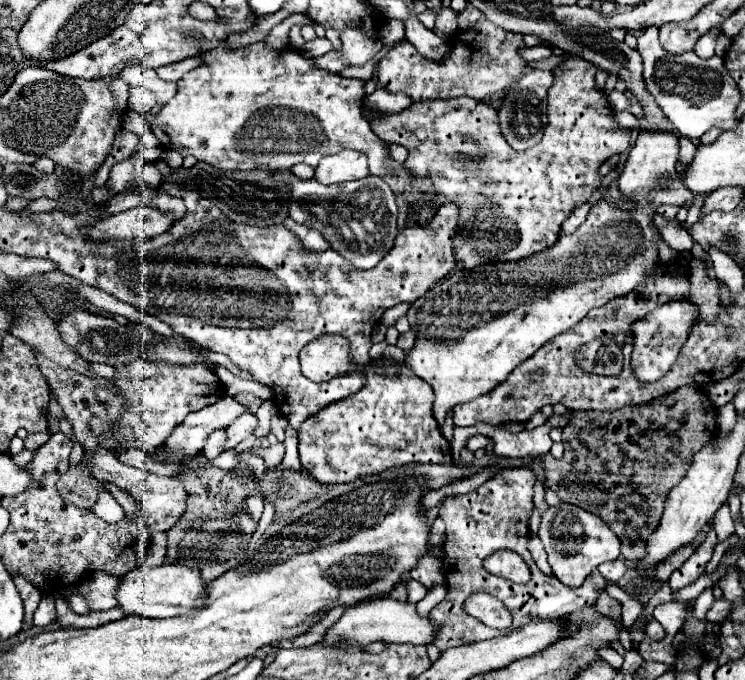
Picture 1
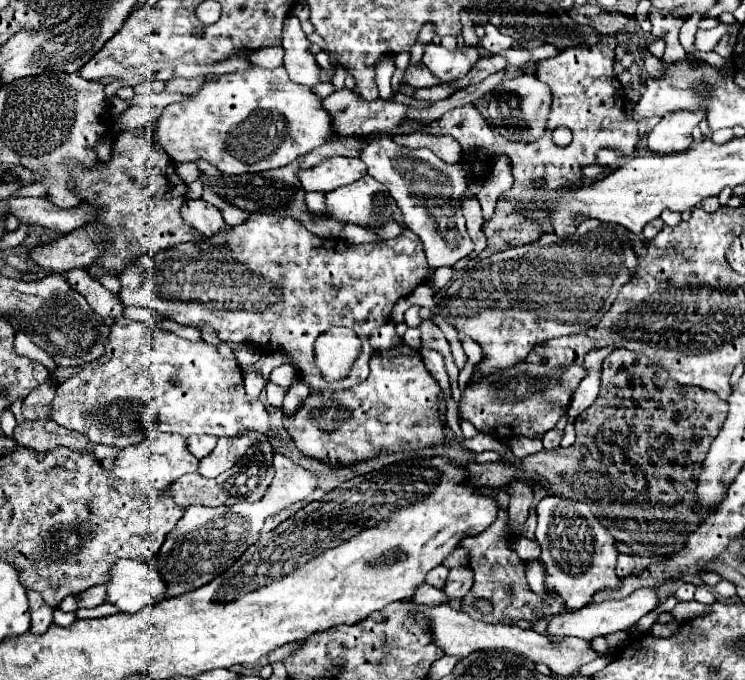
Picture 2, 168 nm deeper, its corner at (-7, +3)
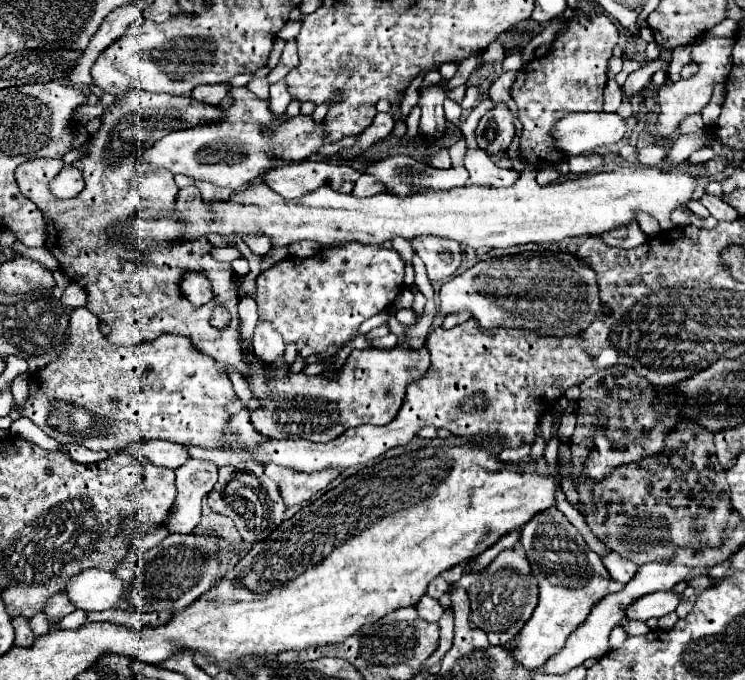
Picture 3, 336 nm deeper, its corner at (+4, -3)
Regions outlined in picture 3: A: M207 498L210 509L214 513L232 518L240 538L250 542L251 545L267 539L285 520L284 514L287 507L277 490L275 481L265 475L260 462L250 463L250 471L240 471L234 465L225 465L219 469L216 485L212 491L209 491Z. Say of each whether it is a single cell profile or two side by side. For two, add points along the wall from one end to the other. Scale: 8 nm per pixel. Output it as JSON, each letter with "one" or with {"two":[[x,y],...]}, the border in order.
{"A":"one"}

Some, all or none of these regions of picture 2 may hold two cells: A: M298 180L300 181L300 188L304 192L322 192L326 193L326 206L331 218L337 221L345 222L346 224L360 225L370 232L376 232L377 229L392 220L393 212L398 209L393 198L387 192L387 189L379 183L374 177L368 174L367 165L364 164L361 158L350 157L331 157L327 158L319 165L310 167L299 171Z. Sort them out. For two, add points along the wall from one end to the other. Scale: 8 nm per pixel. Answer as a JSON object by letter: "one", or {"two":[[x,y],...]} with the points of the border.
{"A":{"two":[[367,175],[330,190],[326,194]]}}

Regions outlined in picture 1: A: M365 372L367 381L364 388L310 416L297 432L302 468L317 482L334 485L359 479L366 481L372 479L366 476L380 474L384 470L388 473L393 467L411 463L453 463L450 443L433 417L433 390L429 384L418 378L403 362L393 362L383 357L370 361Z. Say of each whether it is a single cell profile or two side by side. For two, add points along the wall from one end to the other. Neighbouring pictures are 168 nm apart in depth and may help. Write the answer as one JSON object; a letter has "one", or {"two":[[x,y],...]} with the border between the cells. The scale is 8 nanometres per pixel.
{"A":"one"}

